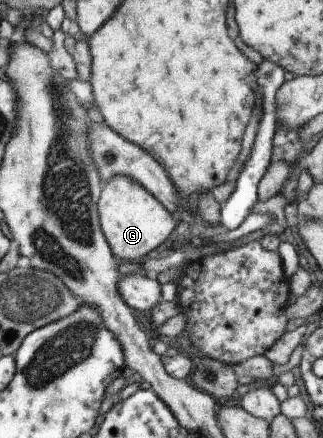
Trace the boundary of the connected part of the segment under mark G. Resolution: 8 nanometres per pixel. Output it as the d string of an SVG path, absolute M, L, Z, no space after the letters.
M123 175L109 177L104 182L96 202L96 211L101 234L117 262L139 262L169 238L175 228L170 212L137 181Z

